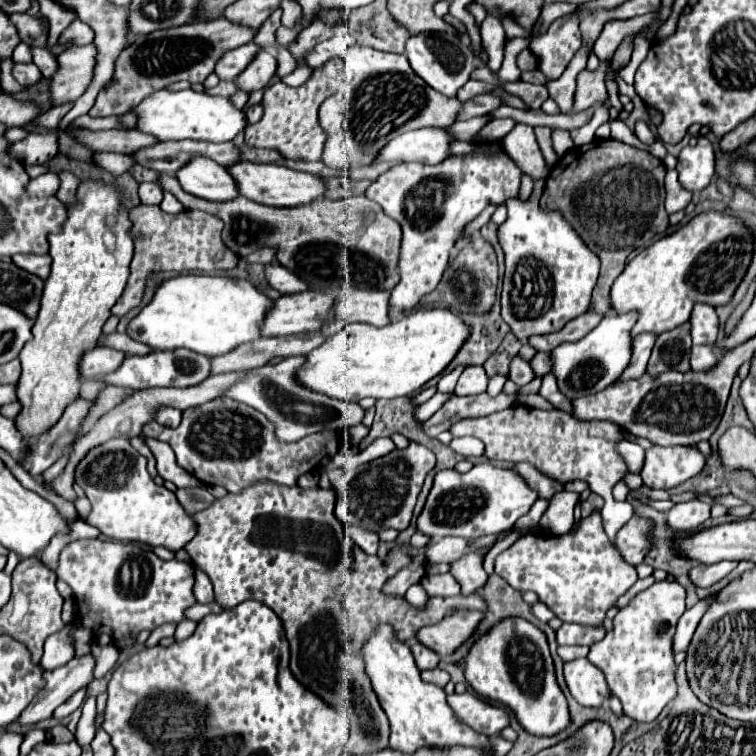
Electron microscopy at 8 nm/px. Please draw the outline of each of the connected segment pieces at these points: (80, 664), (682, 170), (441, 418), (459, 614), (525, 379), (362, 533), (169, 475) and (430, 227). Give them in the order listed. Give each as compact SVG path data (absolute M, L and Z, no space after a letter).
M82 656L74 658L68 664L60 666L58 670L44 672L44 688L36 698L30 702L30 706L24 710L24 714L18 718L20 724L38 724L40 720L46 720L52 716L52 712L66 702L78 688L88 686L92 682L92 670L94 670L94 658Z
M700 136L696 146L682 148L678 156L678 180L690 192L706 188L714 176L714 148L708 138Z
M500 392L498 396L488 396L484 394L476 394L476 396L450 396L444 406L426 422L422 422L422 432L426 436L438 436L440 432L448 430L454 422L462 420L462 418L478 418L478 416L488 416L492 412L504 410L514 406L518 400L518 392L516 394L504 394Z
M456 608L452 614L444 616L434 626L424 626L416 632L416 640L426 648L434 650L438 656L452 654L478 626L482 612Z
M514 356L510 366L518 366L518 386L526 386L530 380L534 380L534 370L528 360L522 360L520 356Z
M348 526L348 536L350 536L350 540L352 540L358 548L362 548L366 554L376 554L380 540L378 540L378 536L376 536L374 532L364 530L364 528L360 528L360 526Z
M144 436L144 442L152 450L152 454L156 458L156 468L162 472L164 480L174 482L178 488L182 488L182 486L200 486L200 482L192 474L188 474L186 470L182 470L176 464L174 452L166 442L160 442L160 440L148 438L148 436Z
M482 146L478 154L474 156L450 156L448 160L430 166L430 164L420 164L420 162L402 162L394 164L388 172L380 174L368 188L366 196L382 206L382 210L400 222L402 226L402 246L400 246L400 284L392 290L392 302L390 302L390 316L398 316L400 312L412 310L420 298L428 292L432 292L440 278L442 272L448 264L448 252L456 244L456 240L462 234L462 228L476 218L486 206L500 206L506 204L508 198L518 198L520 190L520 176L522 170L510 160L508 154L498 152L498 154L488 154L488 148Z

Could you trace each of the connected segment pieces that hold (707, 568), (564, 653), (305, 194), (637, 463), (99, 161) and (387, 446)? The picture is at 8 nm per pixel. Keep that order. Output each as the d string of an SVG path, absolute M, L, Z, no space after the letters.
M726 560L718 564L698 564L690 570L690 580L698 588L710 588L716 582L720 582L722 578L726 578L736 566L738 562L726 562Z
M558 646L558 656L568 662L568 660L576 660L576 658L584 658L588 654L588 646Z
M244 160L244 162L234 162L226 170L232 174L232 178L236 178L236 186L240 186L240 196L266 206L282 206L282 208L300 206L316 198L322 198L324 194L324 184L318 176L298 172L282 164L260 164L260 162Z
M628 436L628 440L618 444L618 452L624 456L628 470L632 474L640 474L642 464L644 464L644 448L642 444L636 440L636 436Z
M96 152L93 155L96 165L111 172L115 178L128 171L134 165L134 158L113 152Z
M378 438L378 440L374 440L362 454L358 454L358 462L360 462L360 464L366 464L366 462L370 462L370 460L382 458L382 456L390 454L394 448L396 448L396 446L394 446L394 442L392 442L390 438Z

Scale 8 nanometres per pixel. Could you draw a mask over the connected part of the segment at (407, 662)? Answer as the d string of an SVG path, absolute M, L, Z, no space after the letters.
M380 624L362 646L364 672L372 682L372 690L378 696L382 710L390 722L390 746L404 754L412 754L422 746L480 746L488 748L488 738L476 734L470 726L464 726L446 702L446 692L440 686L426 684L420 678L420 670L412 658L410 646L396 638L390 624Z

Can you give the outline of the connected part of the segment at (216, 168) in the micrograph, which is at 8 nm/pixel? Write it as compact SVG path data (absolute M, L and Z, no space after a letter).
M192 158L188 166L176 172L176 178L182 190L204 200L226 202L238 196L230 174L218 162L212 162L212 158Z

